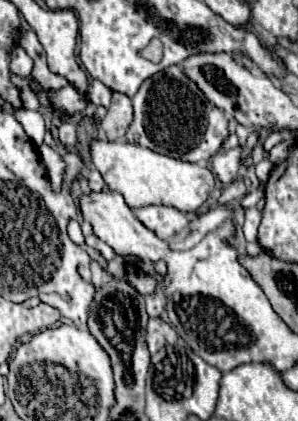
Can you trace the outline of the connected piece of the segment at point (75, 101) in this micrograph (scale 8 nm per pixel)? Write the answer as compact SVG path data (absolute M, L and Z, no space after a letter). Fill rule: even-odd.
M66 86L66 88L64 88L64 96L54 96L54 104L56 104L58 108L68 110L68 112L72 114L72 112L84 110L86 104L88 104L88 100L86 100L86 96L82 96L76 88Z

